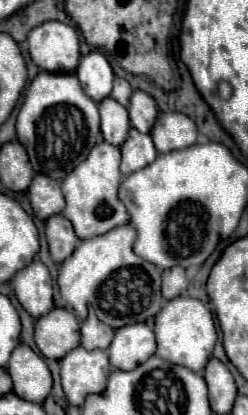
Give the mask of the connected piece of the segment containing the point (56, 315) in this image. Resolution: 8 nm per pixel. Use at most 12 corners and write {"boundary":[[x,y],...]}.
{"boundary":[[66,308],[36,320],[36,346],[60,360],[80,344],[80,322]]}

